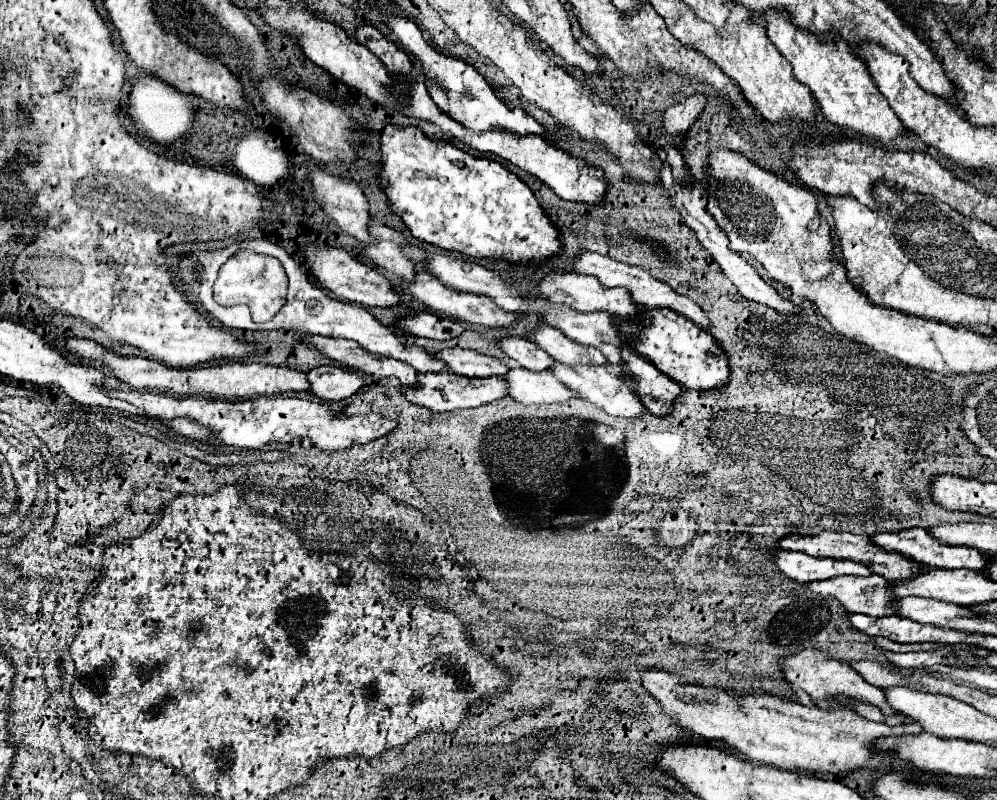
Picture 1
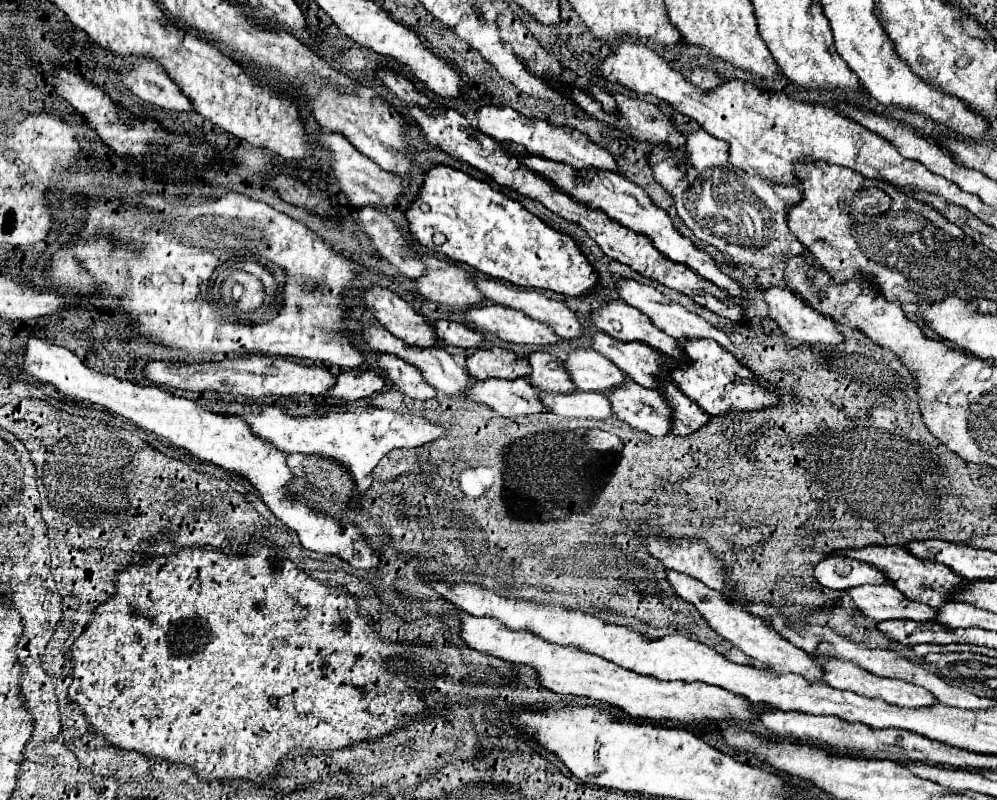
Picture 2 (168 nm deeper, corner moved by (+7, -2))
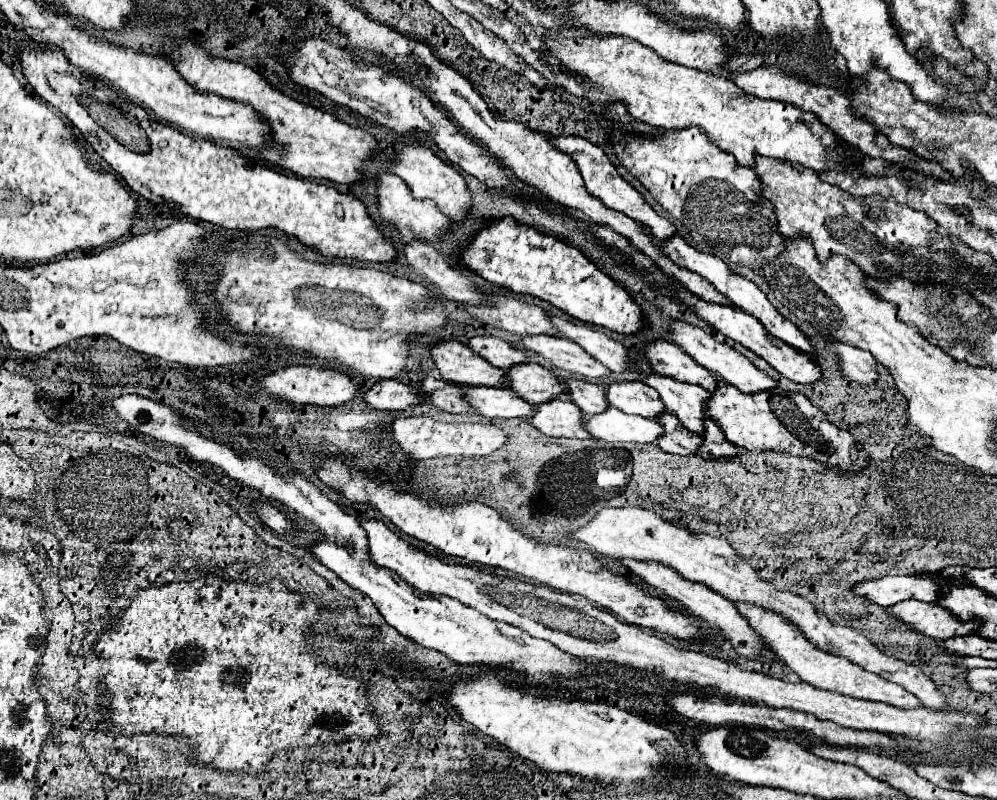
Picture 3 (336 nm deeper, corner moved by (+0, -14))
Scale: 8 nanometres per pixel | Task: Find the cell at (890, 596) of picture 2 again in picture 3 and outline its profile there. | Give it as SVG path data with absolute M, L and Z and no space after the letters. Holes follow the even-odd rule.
M905 600L899 604L893 604L887 608L887 612L895 618L899 618L903 624L911 626L915 632L921 632L929 638L953 638L953 636L965 636L977 630L977 622L957 622L953 614L949 614L945 608L919 602L919 600Z

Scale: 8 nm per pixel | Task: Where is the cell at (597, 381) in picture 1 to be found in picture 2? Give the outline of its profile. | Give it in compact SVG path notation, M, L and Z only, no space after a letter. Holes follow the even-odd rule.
M628 380L626 386L608 392L606 394L612 402L612 410L614 416L618 420L624 420L626 424L630 424L632 428L638 428L642 432L648 432L650 436L666 436L672 430L672 406L666 402L666 398L658 392L658 390L646 390L642 386L638 386L634 380Z

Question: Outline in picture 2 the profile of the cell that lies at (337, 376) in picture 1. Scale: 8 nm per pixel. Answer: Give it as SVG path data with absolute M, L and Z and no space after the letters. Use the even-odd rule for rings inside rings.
M346 370L336 378L334 390L328 390L328 394L342 400L360 400L380 392L384 386L386 378L372 370Z

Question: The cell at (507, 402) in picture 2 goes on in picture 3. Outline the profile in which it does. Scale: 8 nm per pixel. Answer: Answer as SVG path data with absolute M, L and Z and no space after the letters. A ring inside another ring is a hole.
M559 398L543 402L533 408L533 414L527 418L531 426L547 436L565 436L565 438L591 438L583 428L583 414L573 406L573 402L563 402Z

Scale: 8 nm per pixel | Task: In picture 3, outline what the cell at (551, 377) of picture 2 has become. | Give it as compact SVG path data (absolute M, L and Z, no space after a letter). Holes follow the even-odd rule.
M565 380L565 388L567 388L567 396L569 400L585 414L585 416L593 416L599 414L601 410L607 408L605 402L605 390L597 384L585 382L585 380Z

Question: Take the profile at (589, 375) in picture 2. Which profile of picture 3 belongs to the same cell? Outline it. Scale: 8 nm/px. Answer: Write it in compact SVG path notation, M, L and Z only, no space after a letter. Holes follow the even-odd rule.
M611 382L605 388L607 402L613 408L623 410L625 414L637 414L643 418L655 418L665 412L661 406L659 394L643 382Z

